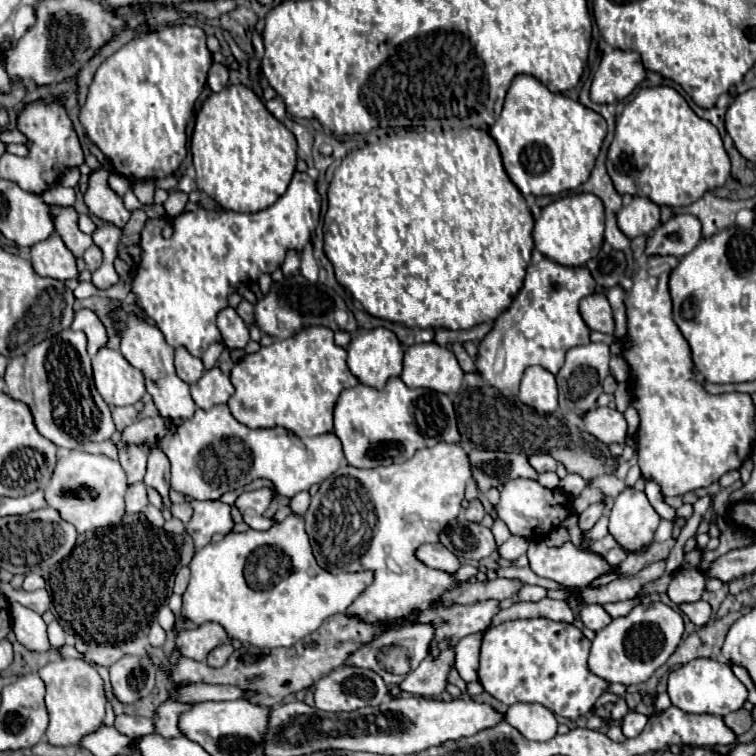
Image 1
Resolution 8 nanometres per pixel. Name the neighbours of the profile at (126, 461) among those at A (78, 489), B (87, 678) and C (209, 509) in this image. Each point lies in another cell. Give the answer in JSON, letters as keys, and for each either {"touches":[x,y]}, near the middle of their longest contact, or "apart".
{"A":{"touches":[124,471]},"B":"apart","C":"apart"}

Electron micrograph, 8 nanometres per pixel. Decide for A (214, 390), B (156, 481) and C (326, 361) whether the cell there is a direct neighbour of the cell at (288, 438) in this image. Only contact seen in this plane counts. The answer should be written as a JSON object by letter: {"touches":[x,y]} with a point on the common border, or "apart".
{"A":{"touches":[211,407]},"B":{"touches":[169,463]},"C":{"touches":[273,427]}}

